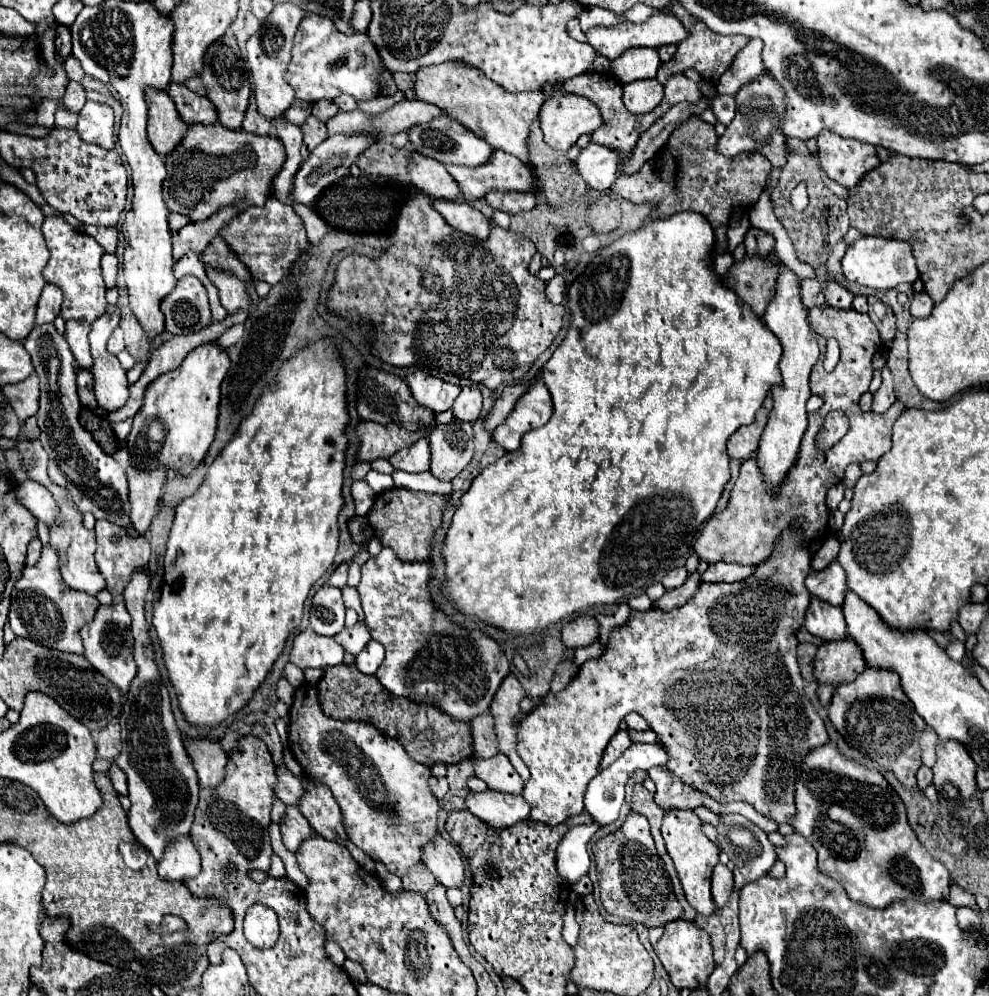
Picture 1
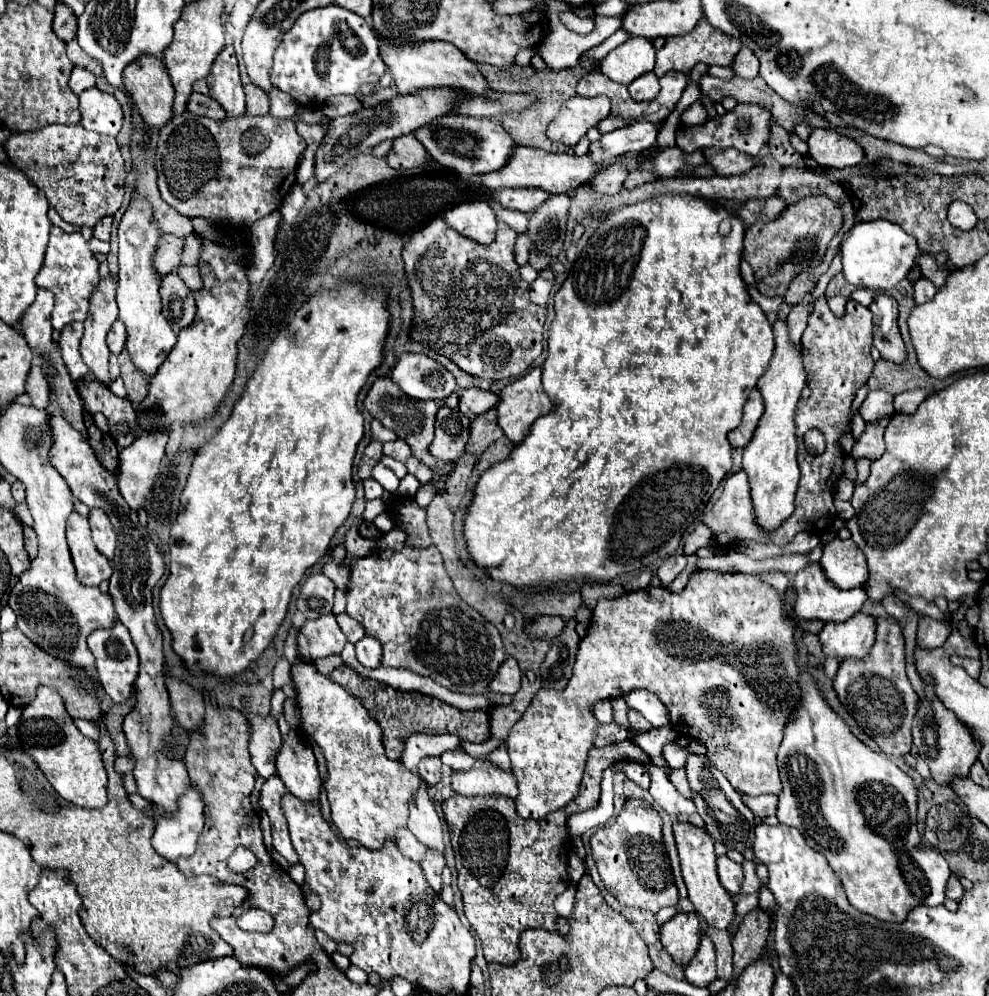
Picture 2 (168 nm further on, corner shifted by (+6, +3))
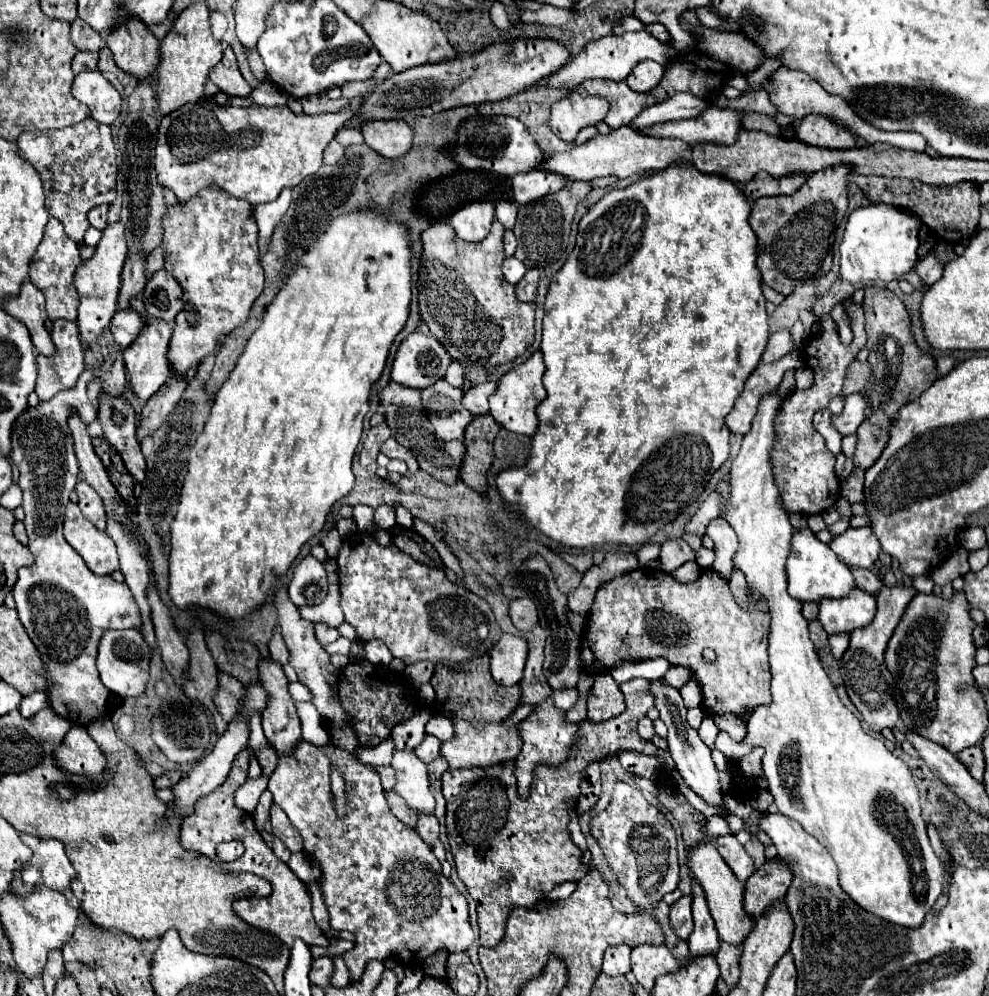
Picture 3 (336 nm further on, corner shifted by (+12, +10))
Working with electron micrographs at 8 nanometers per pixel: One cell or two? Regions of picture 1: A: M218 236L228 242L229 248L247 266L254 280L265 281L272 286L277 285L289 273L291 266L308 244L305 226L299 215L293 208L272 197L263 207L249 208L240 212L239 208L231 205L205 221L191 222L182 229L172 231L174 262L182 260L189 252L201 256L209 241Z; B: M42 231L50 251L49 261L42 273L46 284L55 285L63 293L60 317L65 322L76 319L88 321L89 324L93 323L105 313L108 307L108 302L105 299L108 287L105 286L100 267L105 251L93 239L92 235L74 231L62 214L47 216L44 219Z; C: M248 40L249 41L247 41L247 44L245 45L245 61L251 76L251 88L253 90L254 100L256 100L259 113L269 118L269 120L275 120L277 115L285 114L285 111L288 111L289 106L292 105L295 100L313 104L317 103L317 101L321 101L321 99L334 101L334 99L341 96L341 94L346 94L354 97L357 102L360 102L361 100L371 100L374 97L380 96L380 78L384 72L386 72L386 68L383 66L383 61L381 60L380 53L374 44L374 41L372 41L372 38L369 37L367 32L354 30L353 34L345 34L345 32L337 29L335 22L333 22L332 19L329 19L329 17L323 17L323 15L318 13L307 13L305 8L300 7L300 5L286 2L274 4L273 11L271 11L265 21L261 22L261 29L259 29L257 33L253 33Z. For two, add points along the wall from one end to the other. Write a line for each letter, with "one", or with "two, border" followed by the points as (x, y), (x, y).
A: two, border (240, 212), (218, 232), (219, 235)
B: one
C: two, border (307, 13), (296, 28), (291, 55), (284, 72), (284, 80), (296, 99)

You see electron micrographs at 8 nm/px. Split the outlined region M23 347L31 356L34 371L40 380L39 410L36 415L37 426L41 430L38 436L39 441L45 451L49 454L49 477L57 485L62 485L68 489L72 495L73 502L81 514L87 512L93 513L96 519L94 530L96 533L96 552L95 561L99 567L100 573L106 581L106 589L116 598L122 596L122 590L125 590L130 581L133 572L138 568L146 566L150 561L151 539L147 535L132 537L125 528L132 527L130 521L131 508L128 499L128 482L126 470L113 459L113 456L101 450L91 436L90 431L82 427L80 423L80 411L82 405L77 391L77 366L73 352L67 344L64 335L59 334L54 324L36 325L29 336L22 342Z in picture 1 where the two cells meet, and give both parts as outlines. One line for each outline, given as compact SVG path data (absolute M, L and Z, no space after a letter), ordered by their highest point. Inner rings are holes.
M54 324L36 325L22 345L31 356L40 380L41 395L36 420L41 430L38 439L49 454L50 479L68 489L81 514L90 512L96 520L106 519L122 528L132 527L126 470L113 456L101 450L90 431L80 423L82 405L76 382L78 368L64 335L57 332Z
M106 519L96 520L94 525L96 533L96 552L95 561L99 567L100 573L106 581L106 589L116 598L122 596L122 590L125 590L130 581L133 572L138 568L146 566L150 561L151 539L147 535L132 537L125 528L119 527Z

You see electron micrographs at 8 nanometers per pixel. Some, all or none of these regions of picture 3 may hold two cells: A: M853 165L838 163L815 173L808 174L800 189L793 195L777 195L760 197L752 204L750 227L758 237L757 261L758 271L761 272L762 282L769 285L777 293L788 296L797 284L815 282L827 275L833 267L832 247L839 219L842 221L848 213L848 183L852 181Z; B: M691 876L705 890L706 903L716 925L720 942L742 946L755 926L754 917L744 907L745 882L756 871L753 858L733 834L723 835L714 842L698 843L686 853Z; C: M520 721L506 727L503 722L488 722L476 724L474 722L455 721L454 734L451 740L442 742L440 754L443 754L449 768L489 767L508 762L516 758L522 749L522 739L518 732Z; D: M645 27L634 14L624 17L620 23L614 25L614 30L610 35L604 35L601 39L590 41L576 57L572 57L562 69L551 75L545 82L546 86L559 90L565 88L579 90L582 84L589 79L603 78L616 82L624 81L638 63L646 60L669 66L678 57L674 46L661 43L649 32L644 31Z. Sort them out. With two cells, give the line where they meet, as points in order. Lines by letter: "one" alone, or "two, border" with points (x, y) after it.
A: one
B: two, border (714, 841), (716, 849), (730, 870), (744, 882)
C: one
D: two, border (643, 30), (625, 31), (621, 34), (616, 34), (612, 31)

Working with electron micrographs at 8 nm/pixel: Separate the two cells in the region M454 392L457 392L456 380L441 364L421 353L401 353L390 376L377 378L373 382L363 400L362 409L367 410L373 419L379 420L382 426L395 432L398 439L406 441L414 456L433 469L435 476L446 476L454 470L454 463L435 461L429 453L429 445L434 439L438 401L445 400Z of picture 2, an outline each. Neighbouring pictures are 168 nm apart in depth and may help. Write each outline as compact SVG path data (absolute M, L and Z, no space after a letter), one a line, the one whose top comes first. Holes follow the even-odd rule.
M398 354L390 377L407 396L442 401L457 392L456 380L441 364L424 354Z
M389 376L377 378L373 382L371 390L363 400L362 409L367 410L373 419L379 420L382 426L395 432L398 439L406 441L407 445L411 446L414 456L433 469L435 476L446 476L454 470L454 463L435 461L429 453L429 445L434 439L434 425L439 410L438 401L417 400L407 396Z

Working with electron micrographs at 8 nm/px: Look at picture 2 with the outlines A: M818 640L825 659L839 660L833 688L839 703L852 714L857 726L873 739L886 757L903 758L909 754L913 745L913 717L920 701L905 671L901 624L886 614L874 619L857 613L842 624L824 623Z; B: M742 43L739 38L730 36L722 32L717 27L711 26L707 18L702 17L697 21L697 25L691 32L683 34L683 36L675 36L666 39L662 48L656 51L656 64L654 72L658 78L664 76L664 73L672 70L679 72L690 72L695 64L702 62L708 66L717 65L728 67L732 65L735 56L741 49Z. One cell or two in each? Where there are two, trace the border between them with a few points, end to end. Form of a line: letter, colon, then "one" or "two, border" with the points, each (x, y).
A: two, border (876, 619), (875, 639), (869, 651), (860, 659), (846, 657), (839, 662)
B: one

